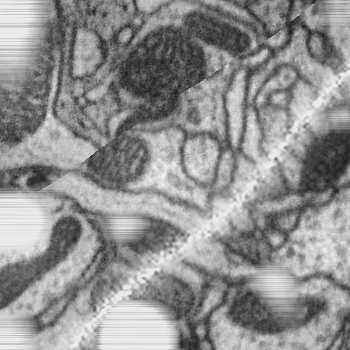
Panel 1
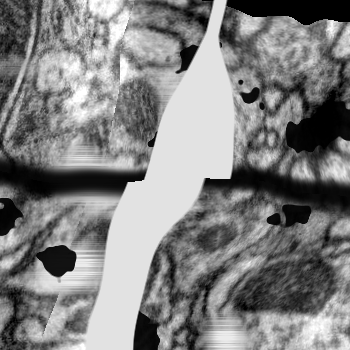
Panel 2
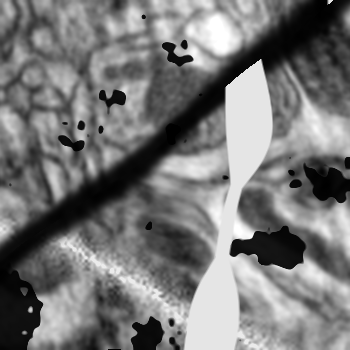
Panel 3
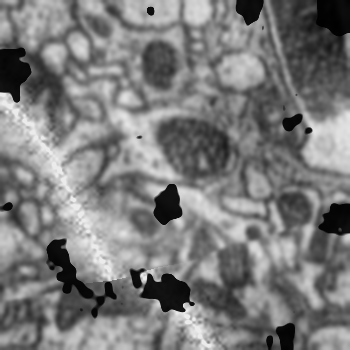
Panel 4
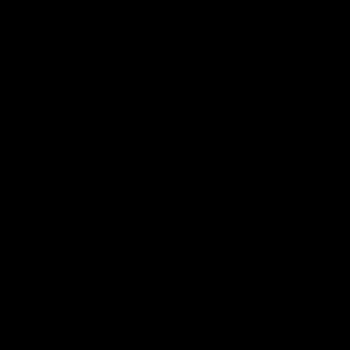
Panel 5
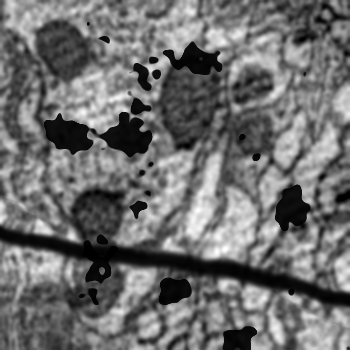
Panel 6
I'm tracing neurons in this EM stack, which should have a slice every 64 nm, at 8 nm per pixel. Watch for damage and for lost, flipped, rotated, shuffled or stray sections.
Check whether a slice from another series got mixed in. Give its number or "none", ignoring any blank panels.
6

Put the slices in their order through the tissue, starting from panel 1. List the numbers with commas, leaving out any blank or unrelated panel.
1, 3, 2, 4

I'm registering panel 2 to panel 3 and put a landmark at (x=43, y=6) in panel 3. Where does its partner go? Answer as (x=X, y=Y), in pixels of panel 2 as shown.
(x=307, y=46)

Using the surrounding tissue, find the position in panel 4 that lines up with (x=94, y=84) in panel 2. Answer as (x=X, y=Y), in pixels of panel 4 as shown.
(x=214, y=87)

